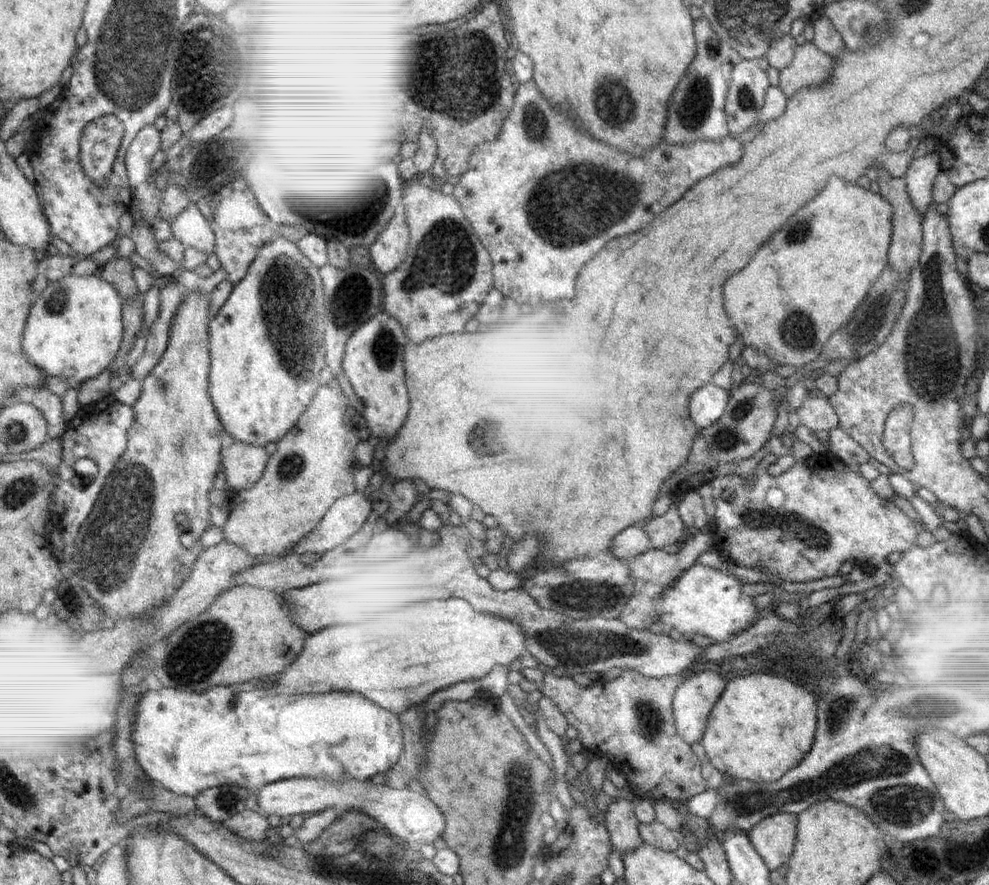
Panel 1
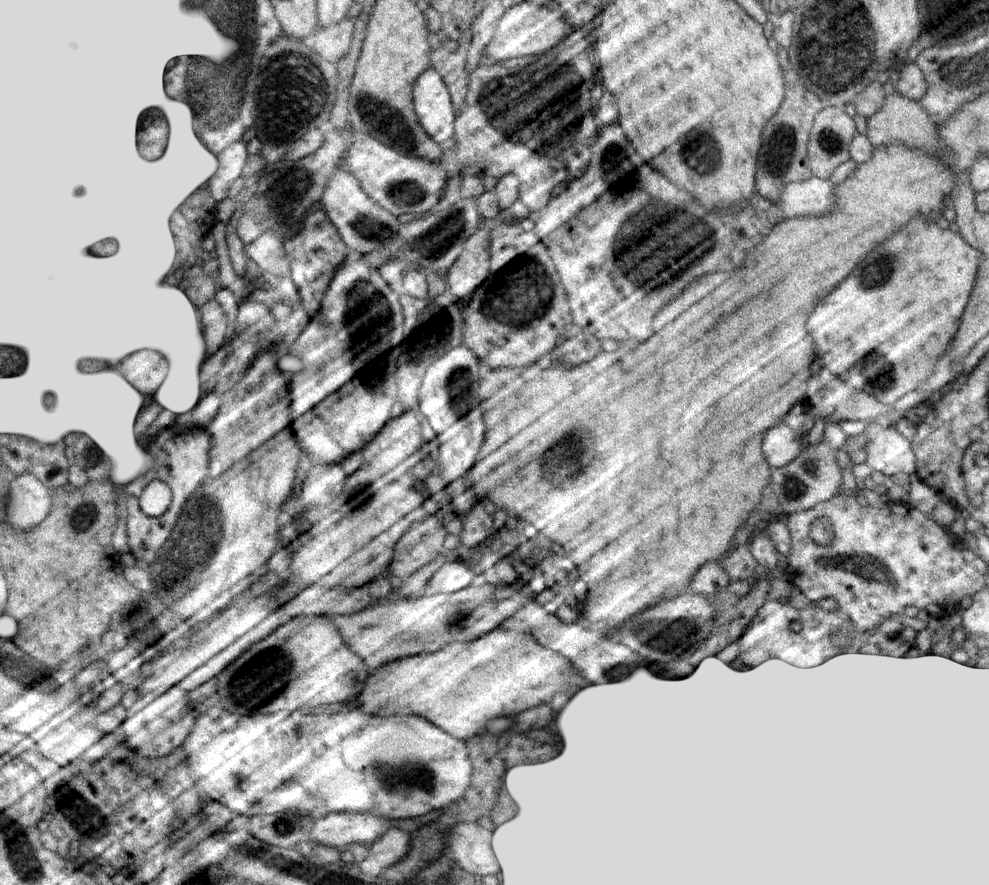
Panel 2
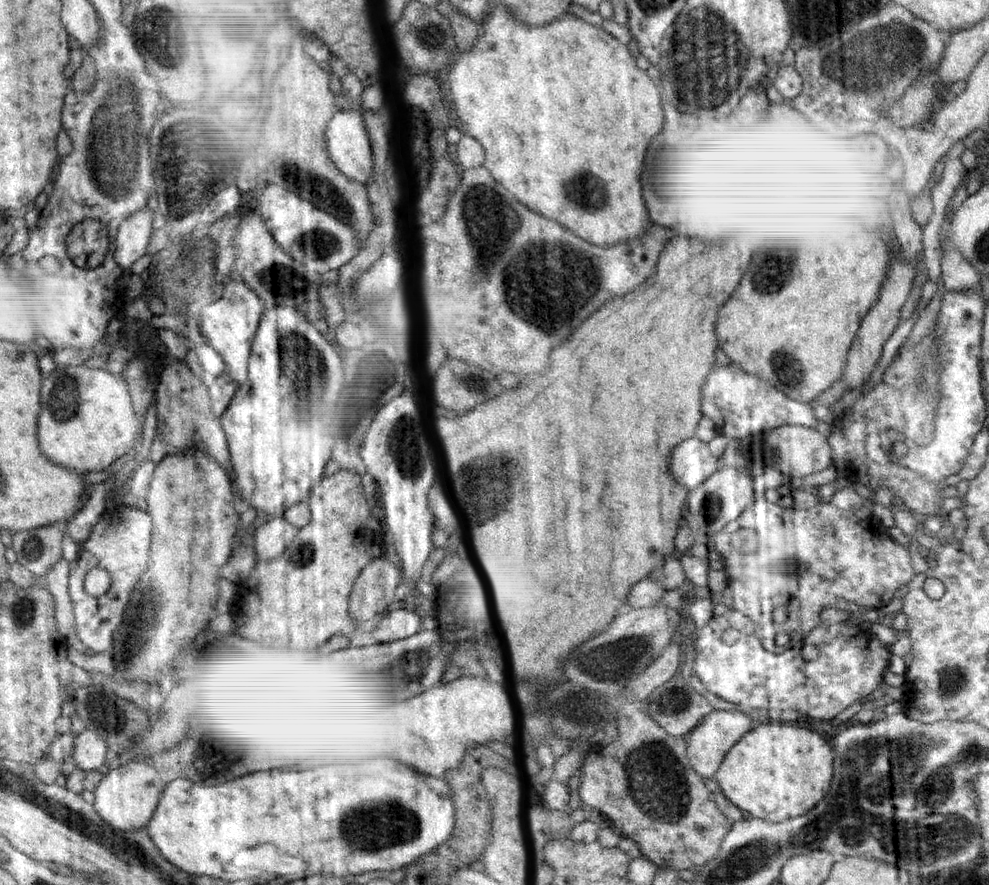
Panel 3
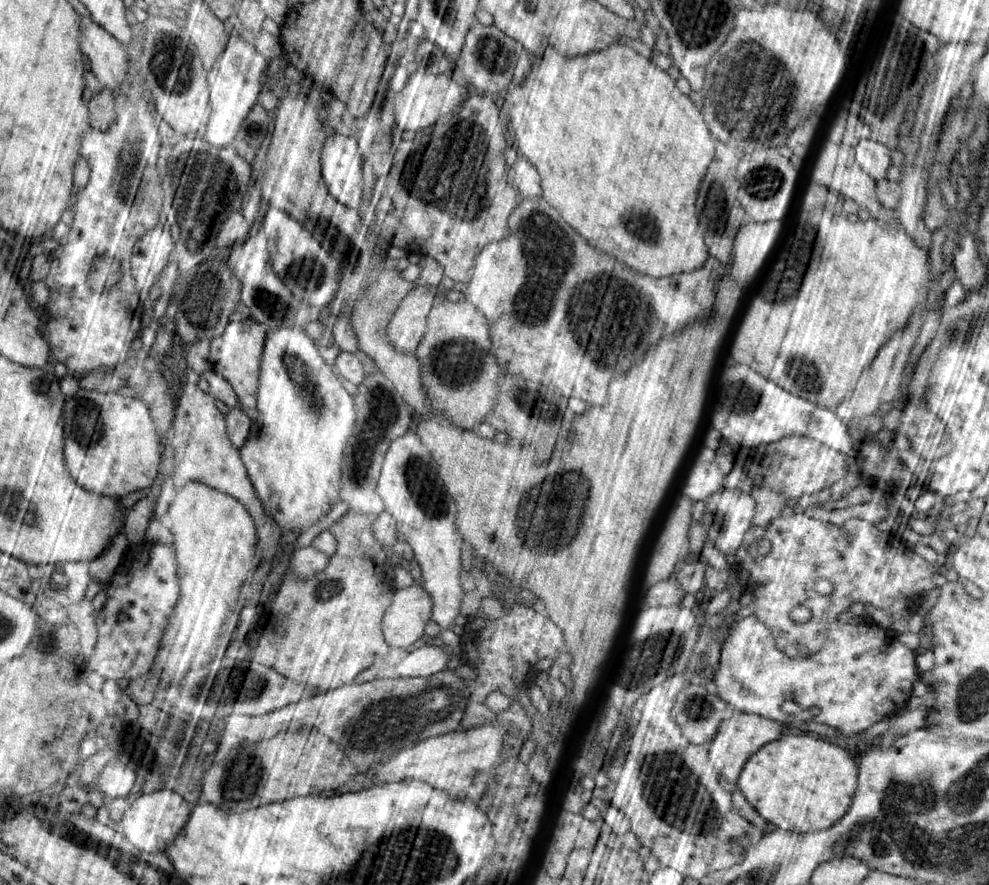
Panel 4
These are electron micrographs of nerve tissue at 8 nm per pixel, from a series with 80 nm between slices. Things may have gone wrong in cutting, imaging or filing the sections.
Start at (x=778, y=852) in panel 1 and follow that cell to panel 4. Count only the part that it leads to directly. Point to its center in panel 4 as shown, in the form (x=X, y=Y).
(x=838, y=879)

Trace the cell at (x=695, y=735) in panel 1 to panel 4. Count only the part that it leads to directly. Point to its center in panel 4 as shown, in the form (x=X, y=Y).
(x=743, y=736)

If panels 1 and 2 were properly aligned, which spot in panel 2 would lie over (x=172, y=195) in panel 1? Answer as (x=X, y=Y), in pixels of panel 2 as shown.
(x=254, y=220)

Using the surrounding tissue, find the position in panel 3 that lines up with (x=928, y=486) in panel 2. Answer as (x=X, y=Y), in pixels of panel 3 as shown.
(x=850, y=482)

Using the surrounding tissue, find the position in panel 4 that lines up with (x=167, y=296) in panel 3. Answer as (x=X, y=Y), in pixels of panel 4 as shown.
(x=183, y=324)

